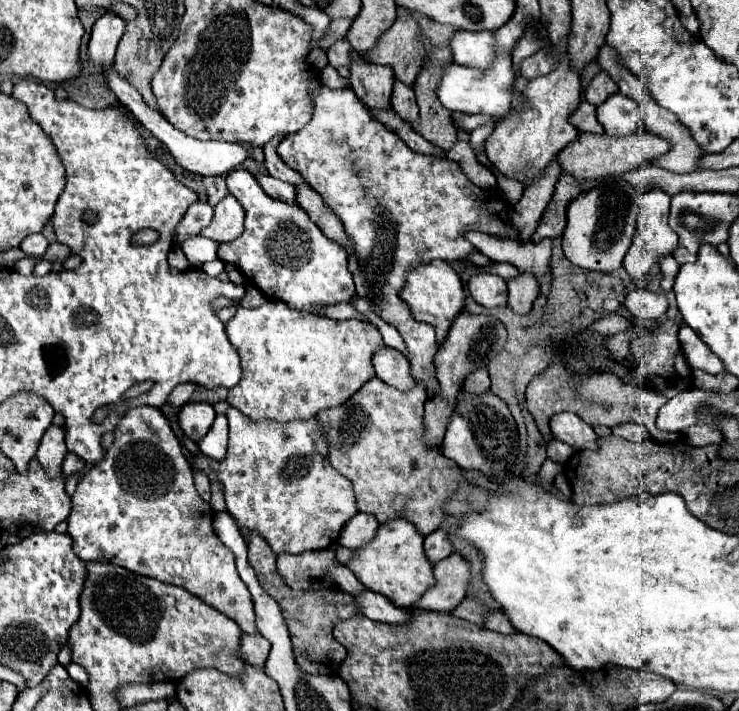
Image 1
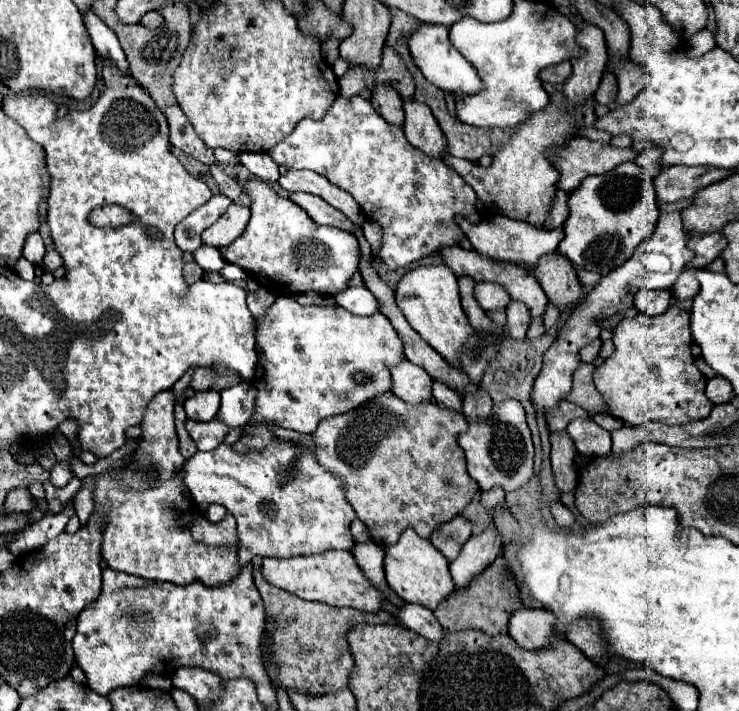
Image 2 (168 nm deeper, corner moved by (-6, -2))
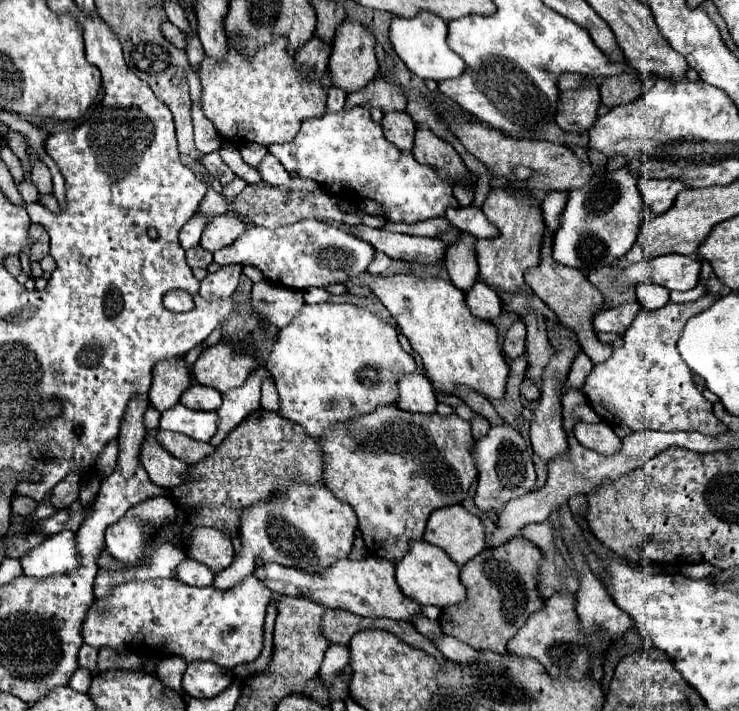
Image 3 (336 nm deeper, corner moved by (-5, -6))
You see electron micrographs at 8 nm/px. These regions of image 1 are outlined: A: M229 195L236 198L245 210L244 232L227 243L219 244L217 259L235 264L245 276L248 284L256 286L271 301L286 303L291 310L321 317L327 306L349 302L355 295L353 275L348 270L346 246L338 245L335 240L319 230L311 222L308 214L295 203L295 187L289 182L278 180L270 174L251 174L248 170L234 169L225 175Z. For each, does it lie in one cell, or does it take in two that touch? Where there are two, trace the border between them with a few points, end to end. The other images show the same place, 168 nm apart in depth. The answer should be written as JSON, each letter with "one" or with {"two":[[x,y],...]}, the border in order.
{"A":{"two":[[254,176],[255,181],[270,196],[294,203]]}}

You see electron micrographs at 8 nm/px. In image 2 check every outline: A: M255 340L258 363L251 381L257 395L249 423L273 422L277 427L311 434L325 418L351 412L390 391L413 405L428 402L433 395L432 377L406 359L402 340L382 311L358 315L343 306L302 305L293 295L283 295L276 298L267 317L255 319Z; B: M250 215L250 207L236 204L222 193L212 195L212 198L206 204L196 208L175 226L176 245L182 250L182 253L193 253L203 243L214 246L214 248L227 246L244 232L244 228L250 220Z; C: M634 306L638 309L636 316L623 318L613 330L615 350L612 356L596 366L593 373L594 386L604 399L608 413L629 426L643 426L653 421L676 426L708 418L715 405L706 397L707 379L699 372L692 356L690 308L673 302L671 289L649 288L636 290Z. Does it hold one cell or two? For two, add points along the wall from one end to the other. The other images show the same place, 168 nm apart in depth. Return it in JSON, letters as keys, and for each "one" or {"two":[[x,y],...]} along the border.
{"A":{"two":[[405,359],[402,359],[390,371],[391,390]]},"B":{"two":[[233,203],[200,235],[200,239],[203,242]]},"C":{"two":[[672,301],[665,311],[657,315],[649,315],[638,311]]}}

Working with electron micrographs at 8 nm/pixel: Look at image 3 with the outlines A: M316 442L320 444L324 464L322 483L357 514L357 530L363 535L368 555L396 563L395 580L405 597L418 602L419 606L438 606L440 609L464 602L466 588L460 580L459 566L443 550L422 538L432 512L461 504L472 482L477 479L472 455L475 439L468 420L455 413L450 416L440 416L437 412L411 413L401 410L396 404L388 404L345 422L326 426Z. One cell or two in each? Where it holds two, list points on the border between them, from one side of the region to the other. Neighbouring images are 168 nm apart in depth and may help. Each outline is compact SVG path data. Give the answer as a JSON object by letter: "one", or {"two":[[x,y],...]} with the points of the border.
{"A":{"two":[[421,540],[412,539],[407,544],[406,551],[396,563]]}}

